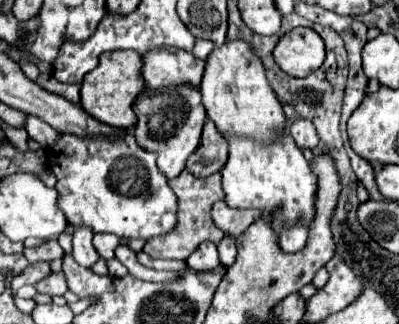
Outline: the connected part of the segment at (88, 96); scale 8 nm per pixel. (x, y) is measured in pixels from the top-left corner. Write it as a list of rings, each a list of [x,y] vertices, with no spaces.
[[[116,50],[102,54],[98,66],[90,70],[88,76],[84,76],[84,82],[80,84],[82,108],[102,124],[108,124],[112,128],[126,130],[136,126],[136,114],[132,110],[132,104],[136,96],[142,94],[146,88],[142,78],[142,64],[142,56],[134,50]]]

